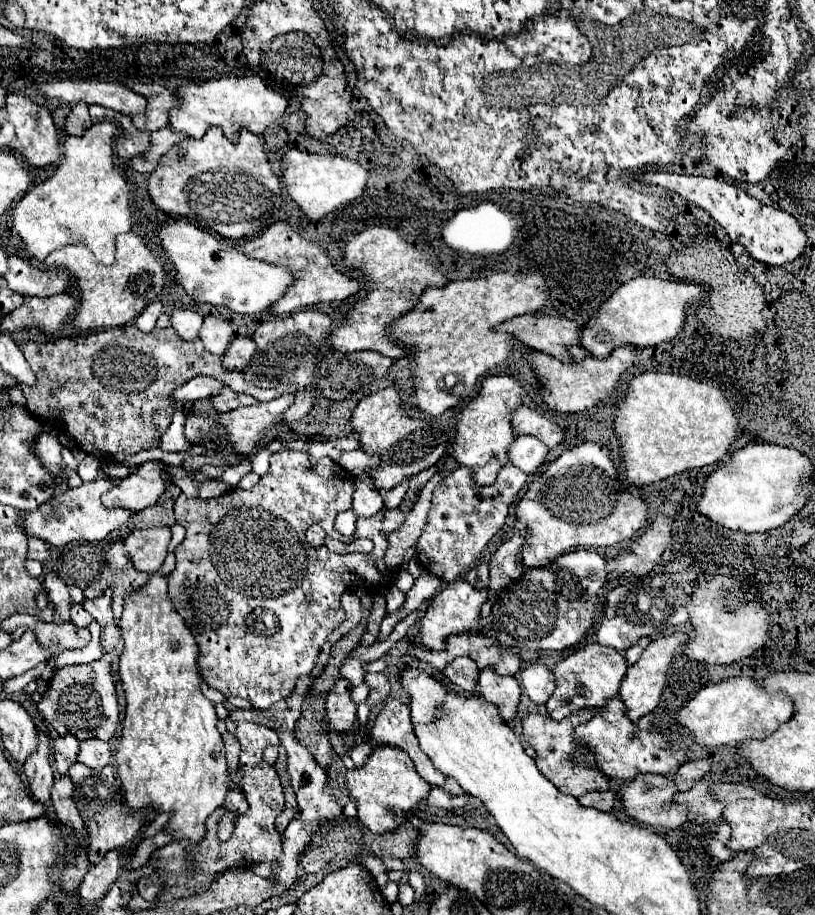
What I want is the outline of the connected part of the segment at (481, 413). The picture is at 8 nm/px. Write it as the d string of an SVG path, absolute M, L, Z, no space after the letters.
M487 377L481 385L481 393L477 395L477 399L473 399L467 405L467 409L459 415L453 455L461 465L471 469L477 485L493 485L499 469L503 469L503 465L509 463L507 449L511 447L511 441L515 441L517 437L509 417L519 405L523 405L523 387L515 377Z

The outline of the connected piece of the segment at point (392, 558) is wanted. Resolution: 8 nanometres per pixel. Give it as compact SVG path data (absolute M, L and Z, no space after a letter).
M435 475L425 483L417 503L413 505L411 513L407 515L407 521L401 525L399 531L389 535L389 551L387 551L387 565L391 569L405 569L407 561L415 555L415 545L419 539L419 533L423 531L427 523L428 513L431 507L433 489L445 479L445 475Z

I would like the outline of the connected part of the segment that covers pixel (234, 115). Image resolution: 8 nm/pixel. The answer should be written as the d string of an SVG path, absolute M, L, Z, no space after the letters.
M233 77L219 79L201 85L187 85L177 91L181 107L171 111L171 129L193 135L195 139L203 137L209 127L219 125L229 129L233 125L237 131L247 129L255 135L263 135L265 129L277 121L289 107L291 99L281 95L275 89L269 89L259 77Z

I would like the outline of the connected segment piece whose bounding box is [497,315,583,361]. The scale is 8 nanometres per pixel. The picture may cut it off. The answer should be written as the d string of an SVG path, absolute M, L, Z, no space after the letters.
M521 315L501 323L497 329L513 333L521 343L535 351L549 353L559 361L573 361L569 347L581 345L581 327L565 317Z

